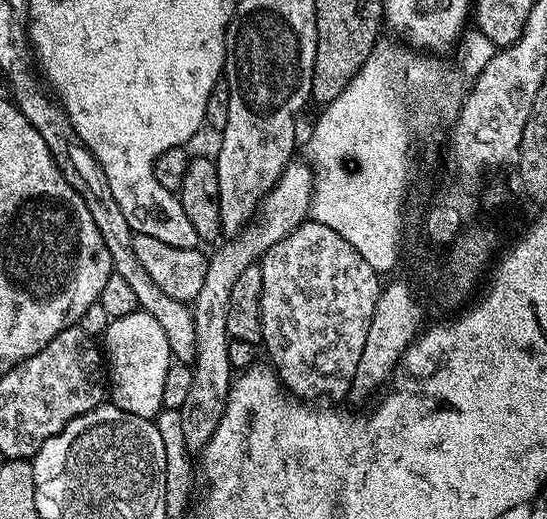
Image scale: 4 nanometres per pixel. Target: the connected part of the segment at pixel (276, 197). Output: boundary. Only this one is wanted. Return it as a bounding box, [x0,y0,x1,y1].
[180,159,314,449]

